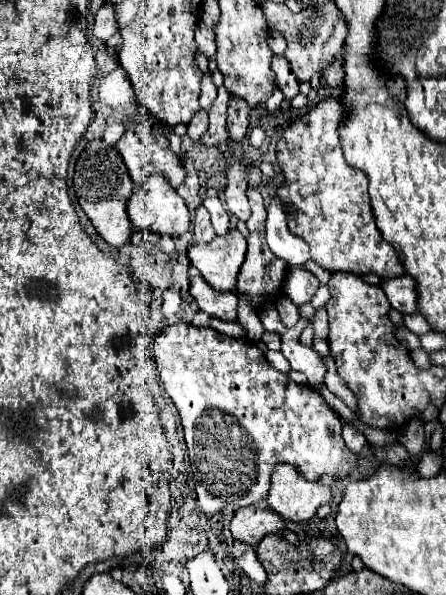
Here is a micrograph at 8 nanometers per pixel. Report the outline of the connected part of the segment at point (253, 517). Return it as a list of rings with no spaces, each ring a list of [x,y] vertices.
[[[265,507],[239,509],[231,521],[231,535],[237,541],[243,541],[251,547],[259,545],[259,541],[269,533],[279,533],[285,529],[283,517]]]

